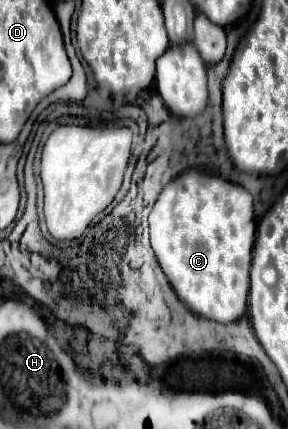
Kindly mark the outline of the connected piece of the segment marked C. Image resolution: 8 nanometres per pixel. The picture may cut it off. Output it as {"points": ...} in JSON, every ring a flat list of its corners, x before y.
{"points":[[198,170,176,176,150,212,150,244,172,288,194,314,216,322,234,322,246,312,254,230,250,192]]}

